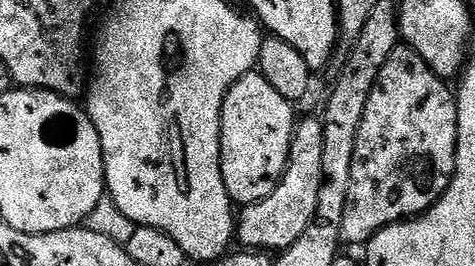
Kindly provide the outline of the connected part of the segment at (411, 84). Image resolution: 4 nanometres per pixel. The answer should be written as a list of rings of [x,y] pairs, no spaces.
[[[399,45],[394,48],[393,53],[384,61],[384,69],[380,69],[380,77],[372,89],[372,97],[368,97],[368,109],[364,109],[364,121],[360,121],[360,133],[356,133],[356,153],[352,153],[352,183],[348,185],[348,201],[344,205],[344,221],[340,239],[343,244],[365,243],[372,238],[380,229],[384,229],[393,223],[400,223],[434,206],[434,203],[446,192],[450,178],[454,175],[456,165],[456,145],[458,144],[458,101],[453,90],[448,88],[447,80],[441,79],[433,69],[410,47]]]

